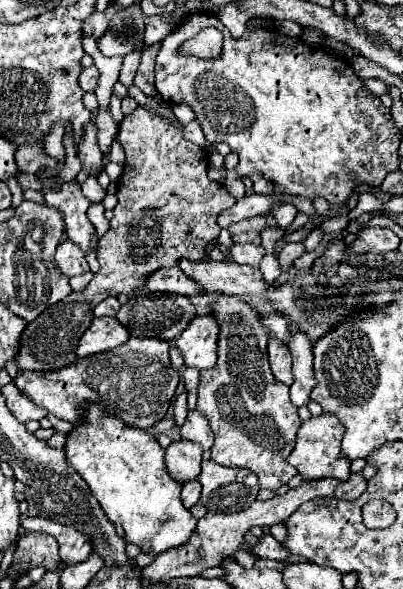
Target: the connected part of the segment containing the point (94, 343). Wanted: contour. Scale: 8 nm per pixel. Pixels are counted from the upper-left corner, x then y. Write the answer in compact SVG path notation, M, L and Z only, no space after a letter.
M95 318L87 332L81 336L77 356L85 358L91 354L107 352L129 340L129 332L117 318Z

